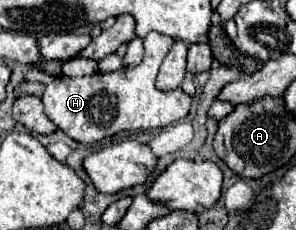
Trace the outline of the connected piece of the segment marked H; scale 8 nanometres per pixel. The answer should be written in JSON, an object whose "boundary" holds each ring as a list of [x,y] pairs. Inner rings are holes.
{"boundary":[[[151,31],[143,41],[145,41],[145,57],[137,67],[121,67],[111,73],[53,79],[41,97],[45,105],[45,115],[65,135],[69,135],[73,141],[79,143],[95,143],[119,131],[167,127],[187,117],[191,97],[183,89],[159,91],[155,87],[159,65],[165,59],[167,51],[171,49],[173,39],[157,31]]]}

